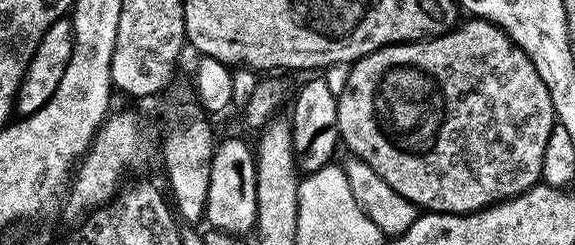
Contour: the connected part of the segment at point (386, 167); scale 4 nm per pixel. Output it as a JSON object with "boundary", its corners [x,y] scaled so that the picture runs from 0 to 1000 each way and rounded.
{"boundary":[[[830,69],[812,82],[781,143],[753,167],[697,176],[692,192],[670,192],[666,208],[628,241],[607,278],[602,359],[588,388],[588,547],[600,612],[603,600],[614,645],[633,657],[668,739],[675,739],[696,804],[722,829],[736,865],[757,878],[830,878],[847,845],[882,829],[937,759],[946,706],[946,624],[967,514],[960,380],[953,380],[953,347],[946,347],[939,298],[932,298],[932,265],[925,265],[922,237],[861,94]]]}

